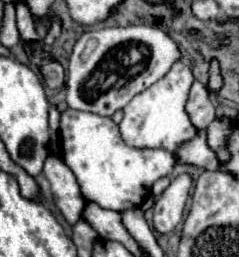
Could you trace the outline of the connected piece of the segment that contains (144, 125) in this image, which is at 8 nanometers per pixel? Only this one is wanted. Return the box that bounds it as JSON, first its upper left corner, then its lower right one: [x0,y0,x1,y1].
[120,60,198,154]

